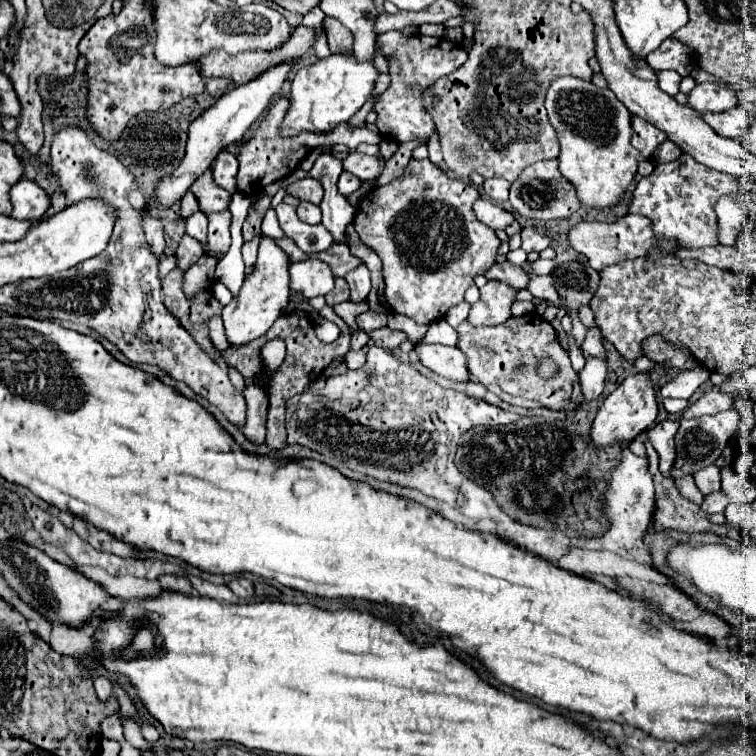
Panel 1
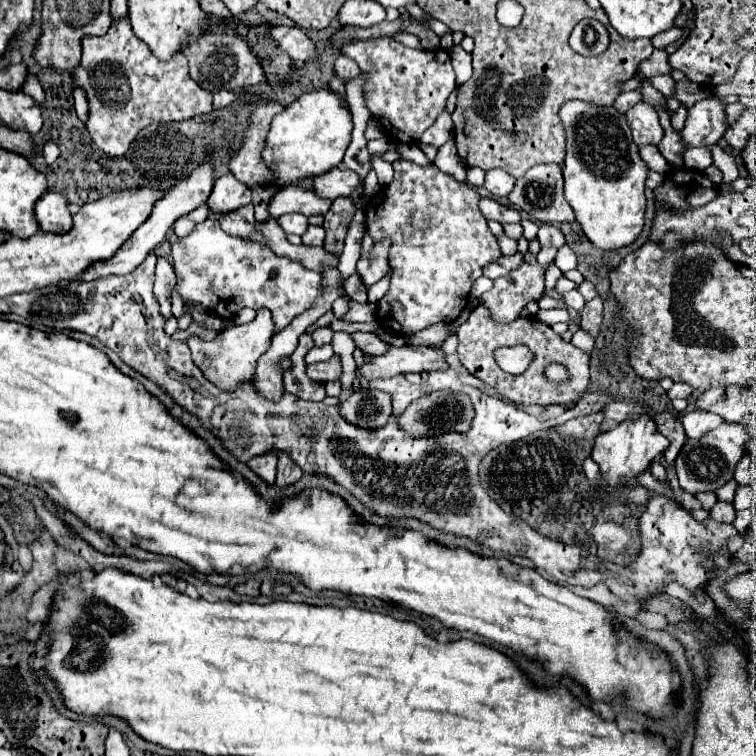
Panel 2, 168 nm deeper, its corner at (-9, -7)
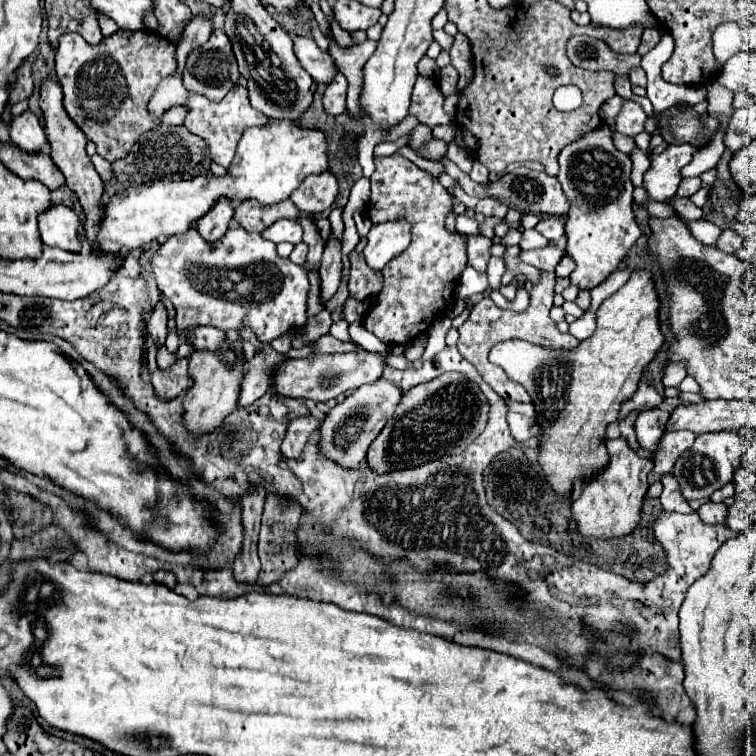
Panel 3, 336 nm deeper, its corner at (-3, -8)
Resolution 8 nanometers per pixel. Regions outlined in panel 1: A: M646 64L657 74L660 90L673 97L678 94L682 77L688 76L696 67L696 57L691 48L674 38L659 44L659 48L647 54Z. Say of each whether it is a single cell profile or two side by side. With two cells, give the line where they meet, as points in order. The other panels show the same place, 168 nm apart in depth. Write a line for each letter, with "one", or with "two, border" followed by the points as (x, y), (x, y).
A: two, border (655, 72), (671, 69), (677, 71), (682, 76)

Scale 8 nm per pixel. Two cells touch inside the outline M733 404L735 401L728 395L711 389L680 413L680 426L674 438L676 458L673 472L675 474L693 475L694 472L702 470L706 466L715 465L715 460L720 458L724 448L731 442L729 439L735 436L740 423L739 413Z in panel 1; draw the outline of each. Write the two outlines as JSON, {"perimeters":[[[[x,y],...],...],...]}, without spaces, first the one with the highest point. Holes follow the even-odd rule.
{"perimeters":[[[[711,389],[703,394],[697,402],[689,405],[679,417],[686,417],[686,419],[695,419],[698,417],[709,416],[717,414],[718,412],[730,410],[735,404],[733,399],[728,395],[723,395],[719,391]]],[[[732,407],[730,410],[718,412],[709,416],[698,417],[695,419],[686,419],[686,417],[679,417],[680,426],[678,428],[677,435],[675,436],[676,458],[673,465],[673,472],[675,474],[693,475],[694,472],[706,468],[706,466],[715,465],[715,460],[719,459],[724,448],[731,441],[732,436],[735,436],[738,424],[740,423],[740,416],[737,410]]]]}

